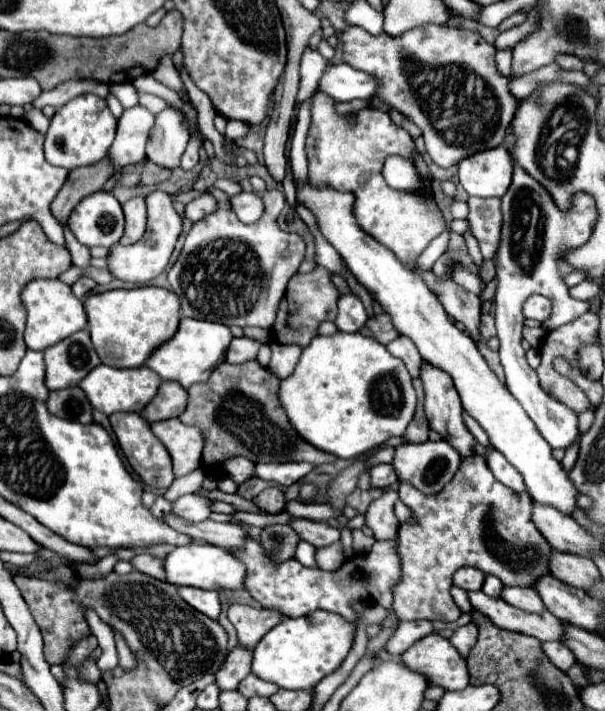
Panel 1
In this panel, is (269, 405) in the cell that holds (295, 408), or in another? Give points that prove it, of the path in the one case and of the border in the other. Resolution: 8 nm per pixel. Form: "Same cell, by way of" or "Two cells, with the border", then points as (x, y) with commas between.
Two cells, with the border (280, 380), (278, 398), (281, 402), (281, 407), (285, 410), (293, 429), (296, 429), (297, 435), (311, 445)

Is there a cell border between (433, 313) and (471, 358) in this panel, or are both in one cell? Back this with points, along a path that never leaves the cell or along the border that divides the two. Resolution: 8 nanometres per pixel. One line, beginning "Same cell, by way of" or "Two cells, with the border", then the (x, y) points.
Same cell, by way of (454, 335)

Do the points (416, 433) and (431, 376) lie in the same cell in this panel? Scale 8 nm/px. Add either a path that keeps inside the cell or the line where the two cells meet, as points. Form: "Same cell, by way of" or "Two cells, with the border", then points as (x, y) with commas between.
Two cells, with the border (420, 377), (421, 381), (423, 381), (425, 389), (425, 413), (428, 417), (428, 424), (430, 429)

